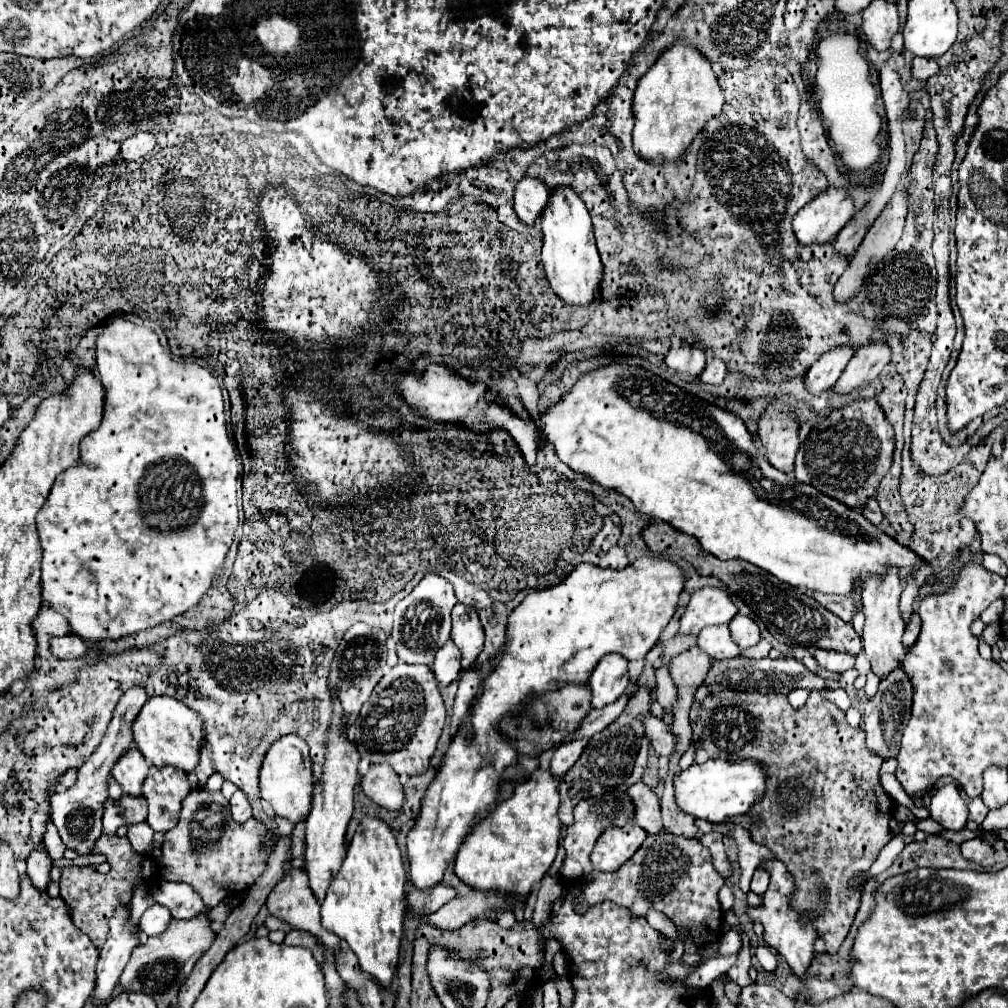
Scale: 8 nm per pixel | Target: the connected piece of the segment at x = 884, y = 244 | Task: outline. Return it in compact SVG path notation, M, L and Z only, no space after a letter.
M898 192L894 194L894 198L886 204L886 208L882 210L882 214L876 218L876 222L872 224L872 228L868 230L864 242L860 244L860 248L854 252L854 256L850 258L850 264L846 268L846 272L842 274L842 278L838 278L836 286L834 286L834 300L836 302L848 302L854 294L858 294L858 288L862 288L862 282L866 280L866 276L870 274L870 270L882 260L886 258L886 254L890 254L890 250L894 250L894 246L898 244L900 236L902 236L902 226L904 226L904 218L908 212L908 200L906 200L906 192Z

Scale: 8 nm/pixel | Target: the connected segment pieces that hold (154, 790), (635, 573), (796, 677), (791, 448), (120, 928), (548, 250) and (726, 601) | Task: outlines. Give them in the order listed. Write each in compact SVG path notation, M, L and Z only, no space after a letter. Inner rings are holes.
M150 768L150 774L142 786L142 794L148 800L146 822L152 830L170 830L178 824L182 812L182 800L190 792L188 778L176 768Z
M644 556L638 558L634 564L626 566L624 570L578 564L564 582L528 594L508 614L506 640L498 654L498 660L494 662L492 672L484 678L482 694L476 696L476 704L470 706L470 712L462 722L458 734L450 740L442 764L420 800L420 816L414 828L408 832L406 846L408 846L408 860L410 860L410 882L414 888L428 890L442 882L444 870L454 860L466 836L474 830L478 820L486 816L490 804L496 804L500 796L502 772L508 766L518 764L518 750L514 750L512 742L504 734L500 734L496 724L500 724L504 718L520 716L522 708L526 708L528 702L546 696L550 692L556 692L558 688L570 682L576 684L588 682L592 690L590 704L594 710L600 710L610 702L616 702L630 682L626 660L642 660L648 654L648 650L656 644L662 628L674 616L674 606L678 602L678 594L682 592L682 588L684 588L684 574L676 564L662 558ZM468 730L472 730L474 736L468 736Z
M732 658L732 660L714 660L710 666L710 674L706 674L702 686L708 688L710 694L722 692L722 690L734 690L734 692L760 692L760 694L772 694L772 692L782 692L786 694L788 690L794 688L806 688L806 690L822 690L822 688L830 688L830 682L808 672L800 662L796 662L794 658L760 658L760 660L752 660L752 658Z
M774 404L760 418L760 444L766 450L770 464L782 472L794 470L794 456L798 452L798 424L790 416L788 406Z
M118 908L110 920L110 938L100 950L100 958L96 964L96 986L92 998L98 1006L110 1000L112 990L130 958L132 948L138 946L136 930L138 926L130 922L130 908Z
M558 188L548 200L540 224L544 232L542 266L552 292L570 306L588 306L602 288L602 262L594 244L592 222L584 202L572 192L572 188Z
M702 588L696 590L680 616L678 634L698 634L710 624L728 624L730 618L738 612L730 596L720 588Z

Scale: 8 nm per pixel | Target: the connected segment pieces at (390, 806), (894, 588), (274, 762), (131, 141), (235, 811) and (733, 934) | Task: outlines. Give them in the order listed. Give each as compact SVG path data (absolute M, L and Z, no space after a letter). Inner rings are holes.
M372 764L362 778L362 788L370 800L390 812L400 812L404 806L404 788L398 782L398 774L386 764Z
M890 570L882 582L878 582L876 578L870 578L870 582L866 584L864 592L862 592L862 602L864 602L864 614L866 614L866 624L864 624L864 634L862 634L862 644L864 644L864 652L870 660L872 672L884 680L890 672L894 672L896 668L902 668L906 650L902 646L902 634L904 634L904 622L902 616L898 612L898 600L902 594L902 584L898 578L896 570Z
M288 734L270 746L260 770L260 794L262 800L274 808L276 816L282 816L292 824L304 822L308 818L314 794L314 778L312 762L308 758L308 744L302 738Z
M138 132L136 136L128 138L124 144L122 144L122 158L126 162L134 162L136 158L142 158L146 156L148 152L152 152L152 148L156 146L156 138L150 134L150 132Z
M236 790L234 796L230 798L230 810L232 810L232 818L236 822L246 822L252 816L252 806L242 790Z
M736 927L731 928L719 941L719 955L734 954L741 948L742 941Z

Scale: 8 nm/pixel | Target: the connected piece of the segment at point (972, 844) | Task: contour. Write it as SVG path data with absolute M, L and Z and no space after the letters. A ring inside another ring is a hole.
M974 838L974 840L966 840L960 844L960 852L966 860L974 862L974 864L980 864L980 866L992 866L994 860L992 860L992 846L988 842L984 842L982 838Z

